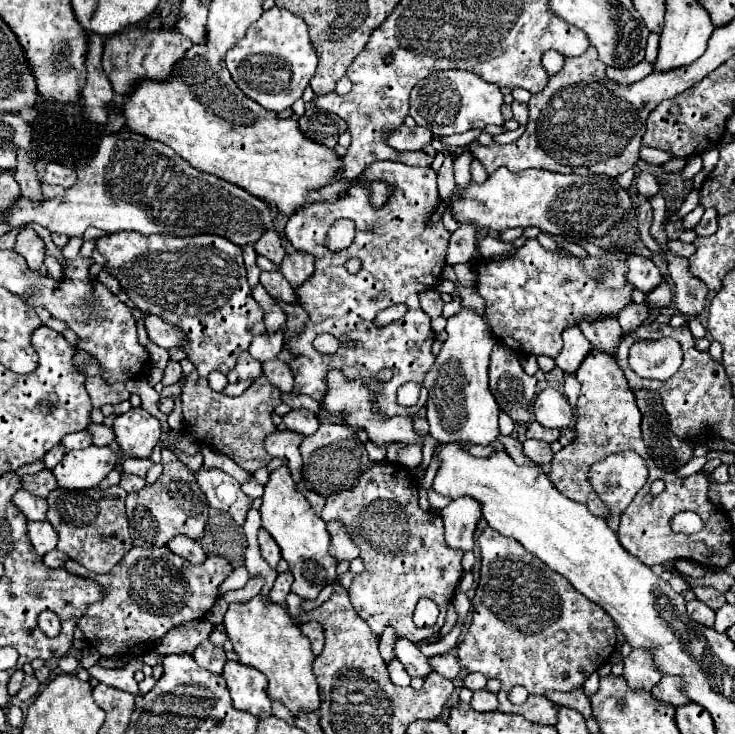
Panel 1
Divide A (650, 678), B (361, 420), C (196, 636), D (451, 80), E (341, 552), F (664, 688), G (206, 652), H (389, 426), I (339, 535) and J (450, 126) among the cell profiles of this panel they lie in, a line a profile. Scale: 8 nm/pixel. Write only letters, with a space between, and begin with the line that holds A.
A
B H
C
D J
E I
F
G

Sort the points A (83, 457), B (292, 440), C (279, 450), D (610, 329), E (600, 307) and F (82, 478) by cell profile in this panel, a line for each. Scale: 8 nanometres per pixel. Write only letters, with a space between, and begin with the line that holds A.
A F
B C
D
E

